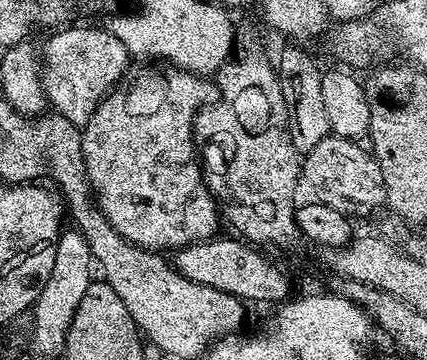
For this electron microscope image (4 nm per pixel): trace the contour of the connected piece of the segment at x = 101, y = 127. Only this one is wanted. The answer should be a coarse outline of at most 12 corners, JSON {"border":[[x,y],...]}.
{"border":[[141,73],[81,129],[87,179],[130,244],[210,240],[195,159],[204,76]]}

